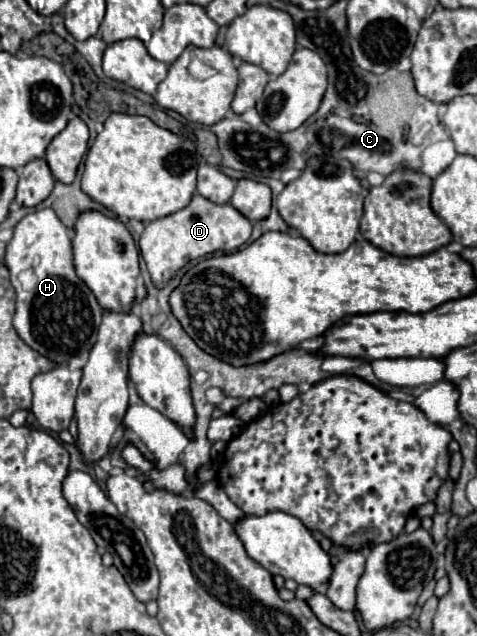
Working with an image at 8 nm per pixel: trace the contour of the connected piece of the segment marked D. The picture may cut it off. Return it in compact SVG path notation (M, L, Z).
M196 193L188 207L146 225L144 233L140 235L140 251L148 265L154 287L164 289L186 263L212 255L216 251L232 253L250 239L250 233L252 223L230 203L216 205Z

